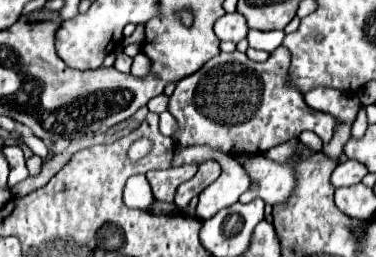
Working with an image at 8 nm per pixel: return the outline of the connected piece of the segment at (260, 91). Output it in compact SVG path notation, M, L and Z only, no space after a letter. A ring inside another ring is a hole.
M278 47L276 51L270 53L268 61L264 63L254 63L250 61L244 53L234 51L234 53L220 53L212 57L204 67L198 69L198 73L192 73L178 81L172 97L168 111L176 117L178 121L178 133L174 135L174 141L180 147L190 147L190 145L210 145L222 153L228 153L232 157L244 155L244 153L264 153L270 147L276 147L280 143L286 143L292 137L298 137L302 131L310 129L314 131L322 143L328 143L334 133L334 119L330 115L318 113L310 109L302 95L288 87L288 65L290 65L290 55L286 49Z

